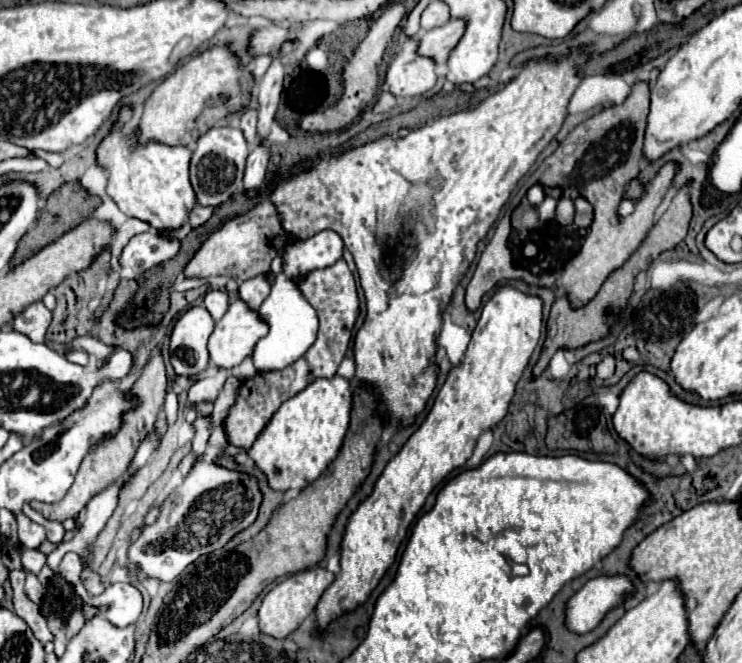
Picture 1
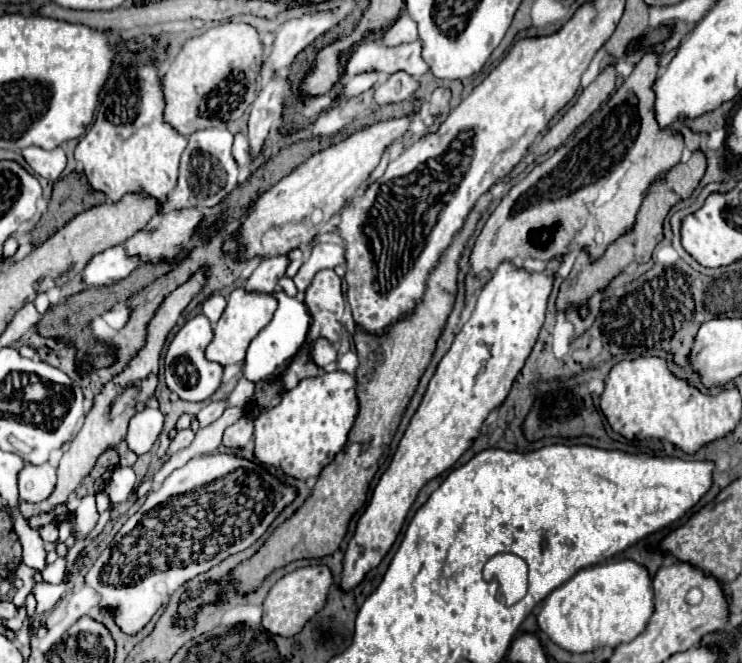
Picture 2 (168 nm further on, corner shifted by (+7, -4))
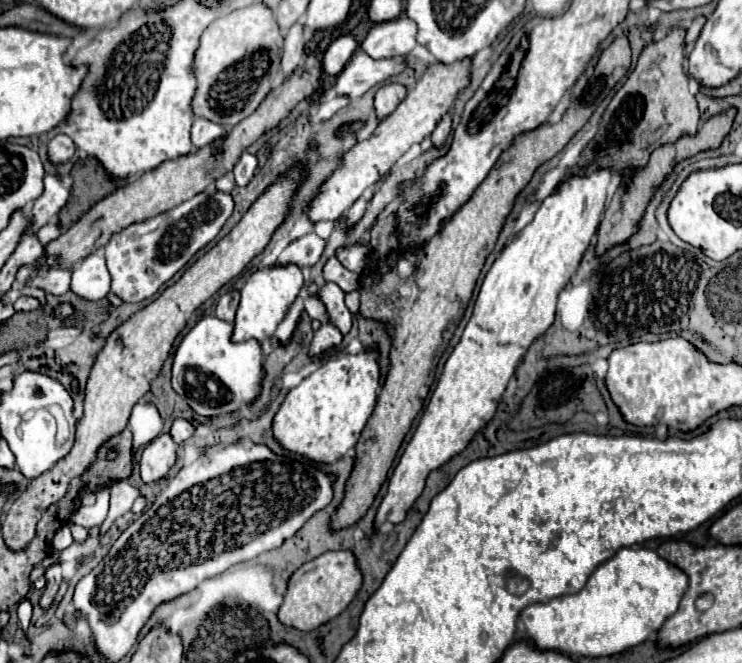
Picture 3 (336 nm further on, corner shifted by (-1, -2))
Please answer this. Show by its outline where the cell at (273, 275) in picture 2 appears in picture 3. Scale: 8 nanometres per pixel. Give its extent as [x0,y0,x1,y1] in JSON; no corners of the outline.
[275,234,325,268]

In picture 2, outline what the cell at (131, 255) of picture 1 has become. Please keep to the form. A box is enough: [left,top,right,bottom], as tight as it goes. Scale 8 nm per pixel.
[81,246,139,286]

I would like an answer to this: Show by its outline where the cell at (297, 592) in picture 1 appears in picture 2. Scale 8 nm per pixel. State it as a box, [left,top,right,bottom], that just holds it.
[263,564,333,636]

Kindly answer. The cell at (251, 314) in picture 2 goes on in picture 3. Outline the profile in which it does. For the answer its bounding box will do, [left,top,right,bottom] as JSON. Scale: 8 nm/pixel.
[233,266,305,342]

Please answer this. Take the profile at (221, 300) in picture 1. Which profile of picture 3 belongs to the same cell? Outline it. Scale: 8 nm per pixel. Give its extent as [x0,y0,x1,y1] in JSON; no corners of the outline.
[215,290,239,322]

